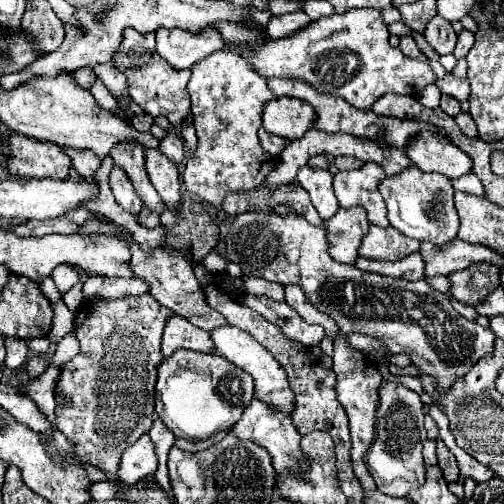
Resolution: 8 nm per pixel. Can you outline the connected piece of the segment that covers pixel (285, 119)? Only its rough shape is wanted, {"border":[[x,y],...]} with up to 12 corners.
{"border":[[298,98],[264,106],[262,126],[296,140],[316,124],[316,110]]}

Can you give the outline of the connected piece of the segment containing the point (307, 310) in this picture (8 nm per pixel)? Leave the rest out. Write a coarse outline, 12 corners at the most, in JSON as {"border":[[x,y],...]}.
{"border":[[284,286],[286,300],[306,322],[322,324],[330,340],[334,320],[308,302],[300,286]]}

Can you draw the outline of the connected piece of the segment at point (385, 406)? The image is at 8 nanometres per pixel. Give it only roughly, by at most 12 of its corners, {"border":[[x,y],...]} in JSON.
{"border":[[400,382],[378,388],[364,460],[388,496],[424,484],[424,404]]}

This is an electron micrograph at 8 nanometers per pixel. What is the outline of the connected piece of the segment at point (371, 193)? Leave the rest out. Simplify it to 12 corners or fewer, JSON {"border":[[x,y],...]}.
{"border":[[376,162],[339,171],[334,192],[340,206],[362,206],[368,220],[388,226]]}

